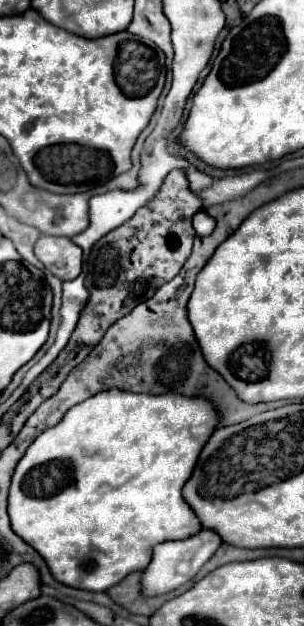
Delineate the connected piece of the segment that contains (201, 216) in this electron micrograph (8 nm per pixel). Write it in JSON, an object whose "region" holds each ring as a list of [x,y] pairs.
{"region":[[[196,212],[196,216],[194,216],[194,230],[196,230],[196,234],[198,236],[208,236],[208,234],[212,234],[212,230],[214,230],[214,220],[212,220],[212,216],[208,216],[206,212]]]}

